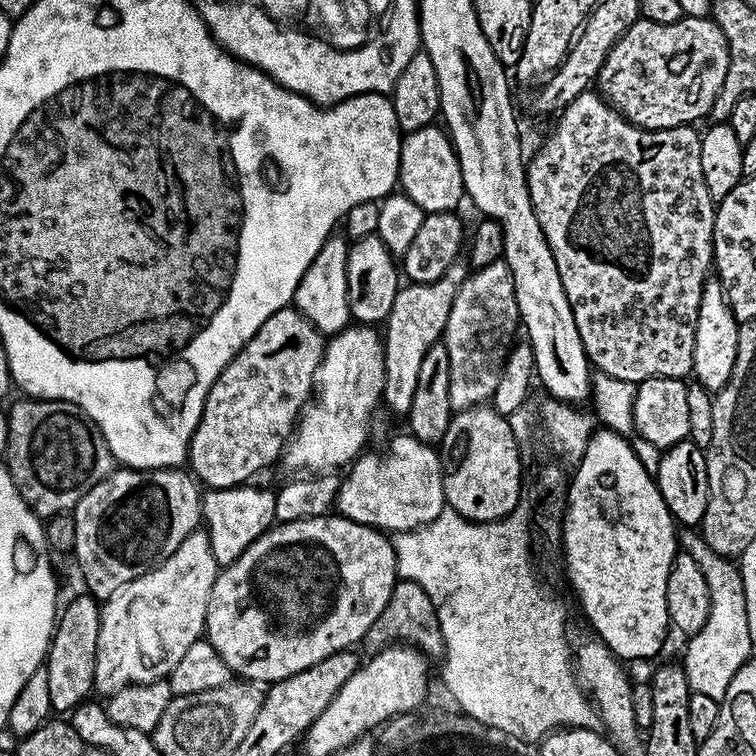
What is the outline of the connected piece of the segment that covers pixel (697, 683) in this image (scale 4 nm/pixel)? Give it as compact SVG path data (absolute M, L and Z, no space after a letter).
M684 526L678 532L679 551L690 554L694 562L702 569L702 578L710 586L710 614L706 626L698 630L687 641L688 649L684 652L682 667L688 687L692 692L707 694L709 698L721 701L726 694L726 686L734 674L753 655L754 646L750 642L750 626L746 626L746 594L740 569L727 556L720 556L706 542L700 531L692 526Z

